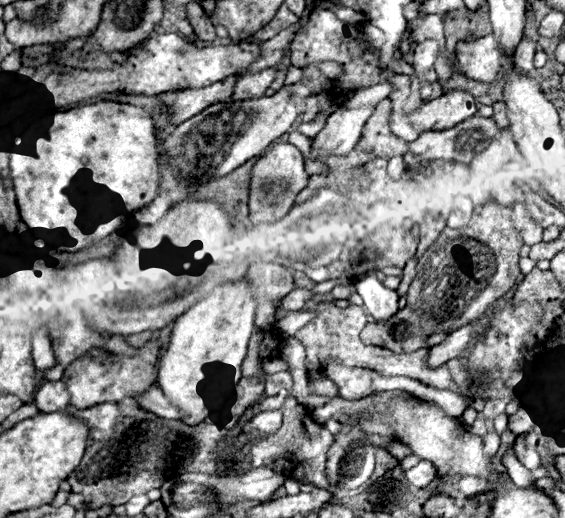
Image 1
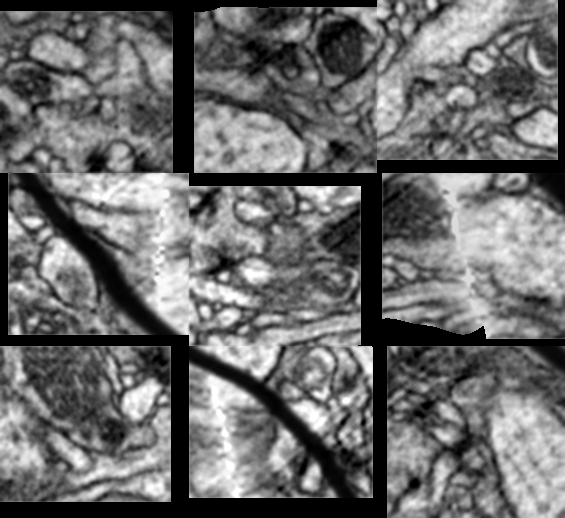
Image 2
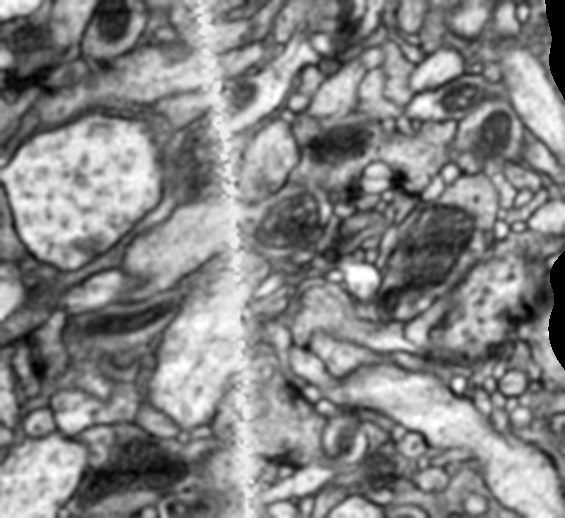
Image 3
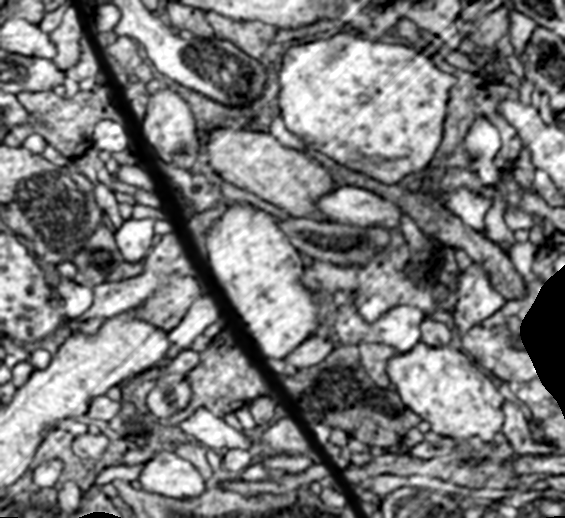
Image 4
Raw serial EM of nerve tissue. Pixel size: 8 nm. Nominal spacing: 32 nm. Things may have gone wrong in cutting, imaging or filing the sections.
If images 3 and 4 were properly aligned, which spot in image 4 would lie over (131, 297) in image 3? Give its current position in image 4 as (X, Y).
(333, 218)

